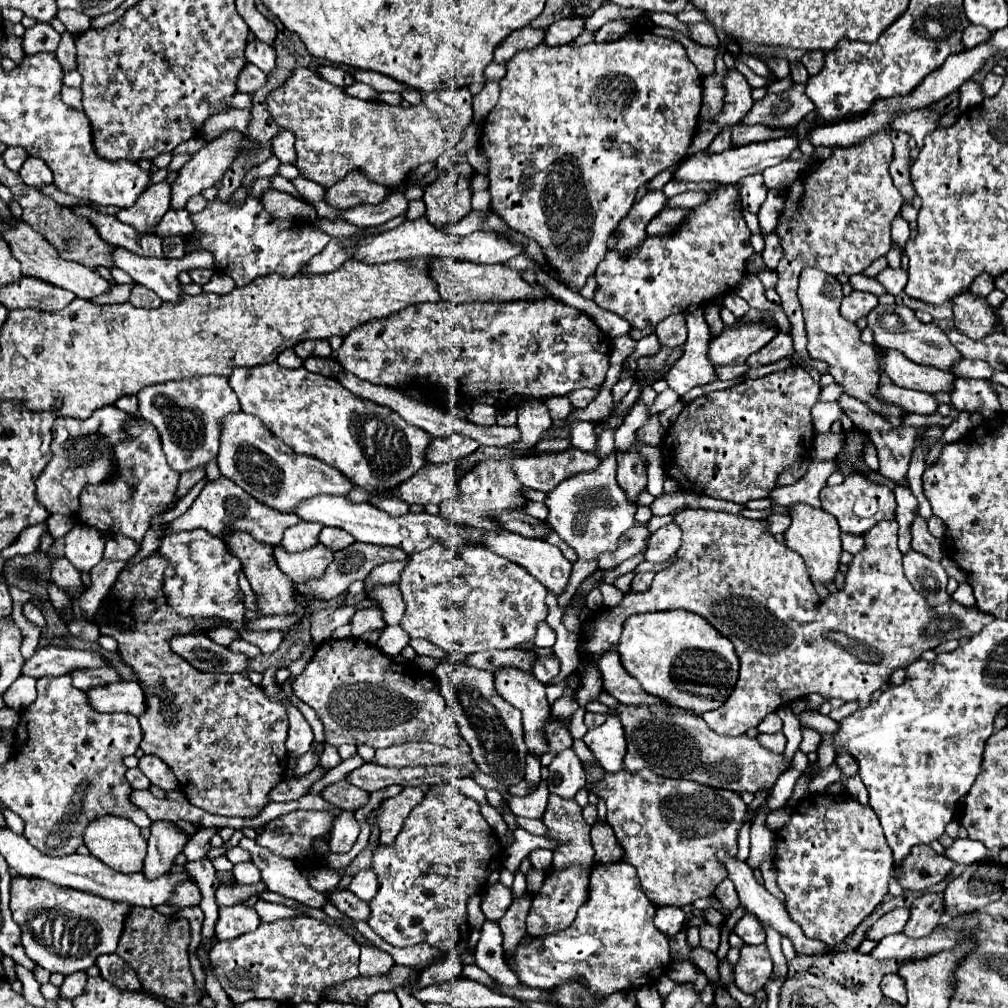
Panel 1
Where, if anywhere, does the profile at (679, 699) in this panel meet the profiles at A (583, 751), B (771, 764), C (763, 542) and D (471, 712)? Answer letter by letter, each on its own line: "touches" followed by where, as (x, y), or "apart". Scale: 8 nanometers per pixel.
A: apart
B: touches (692, 712)
C: touches (710, 625)
D: apart

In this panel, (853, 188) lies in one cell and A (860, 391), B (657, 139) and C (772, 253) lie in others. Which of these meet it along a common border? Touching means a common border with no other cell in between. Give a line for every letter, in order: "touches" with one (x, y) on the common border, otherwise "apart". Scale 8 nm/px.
A: touches (799, 301)
B: apart
C: touches (782, 248)

